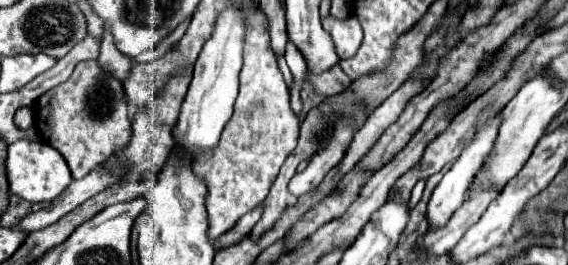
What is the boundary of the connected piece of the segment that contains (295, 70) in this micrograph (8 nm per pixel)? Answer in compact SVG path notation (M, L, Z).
M289 41L287 47L289 49L285 51L285 59L287 59L287 65L289 65L293 77L295 77L295 83L291 87L291 107L293 107L293 113L299 115L299 107L303 107L303 101L301 101L299 93L301 93L301 87L303 87L305 77L307 77L307 63L305 63L303 55L299 53L299 49L291 41Z

